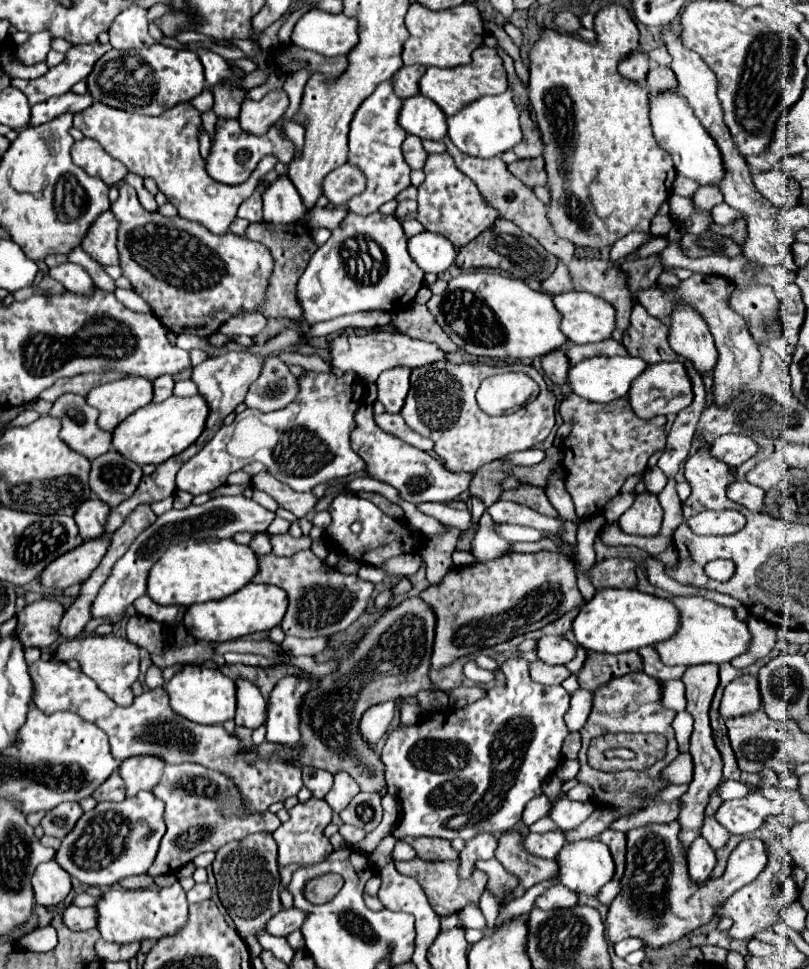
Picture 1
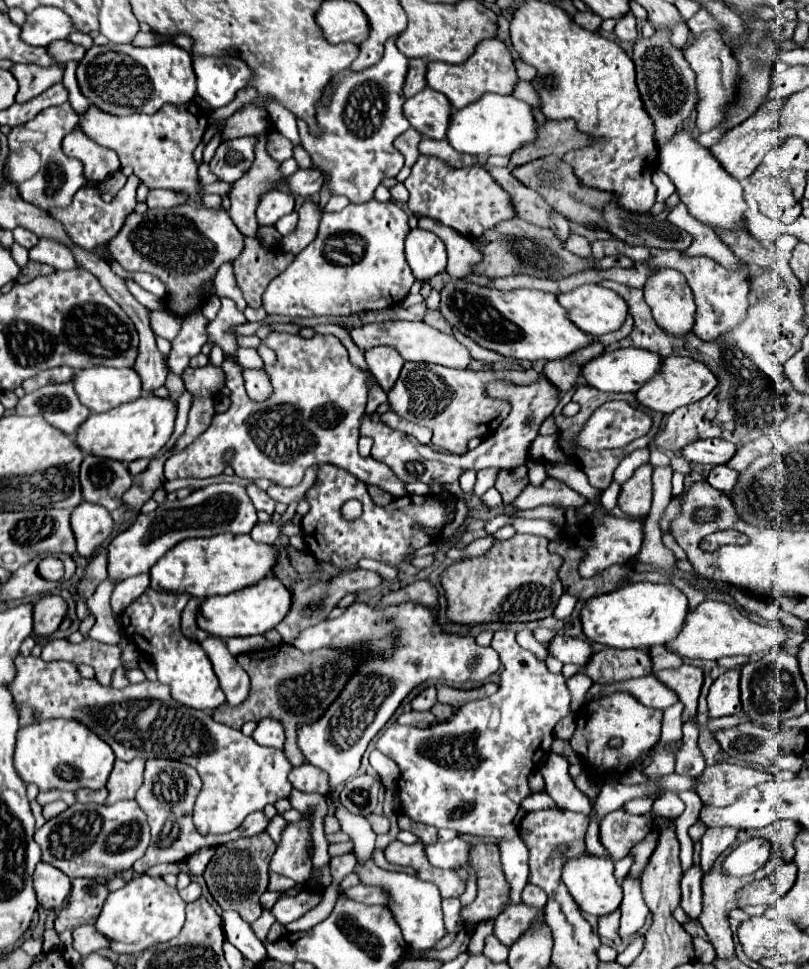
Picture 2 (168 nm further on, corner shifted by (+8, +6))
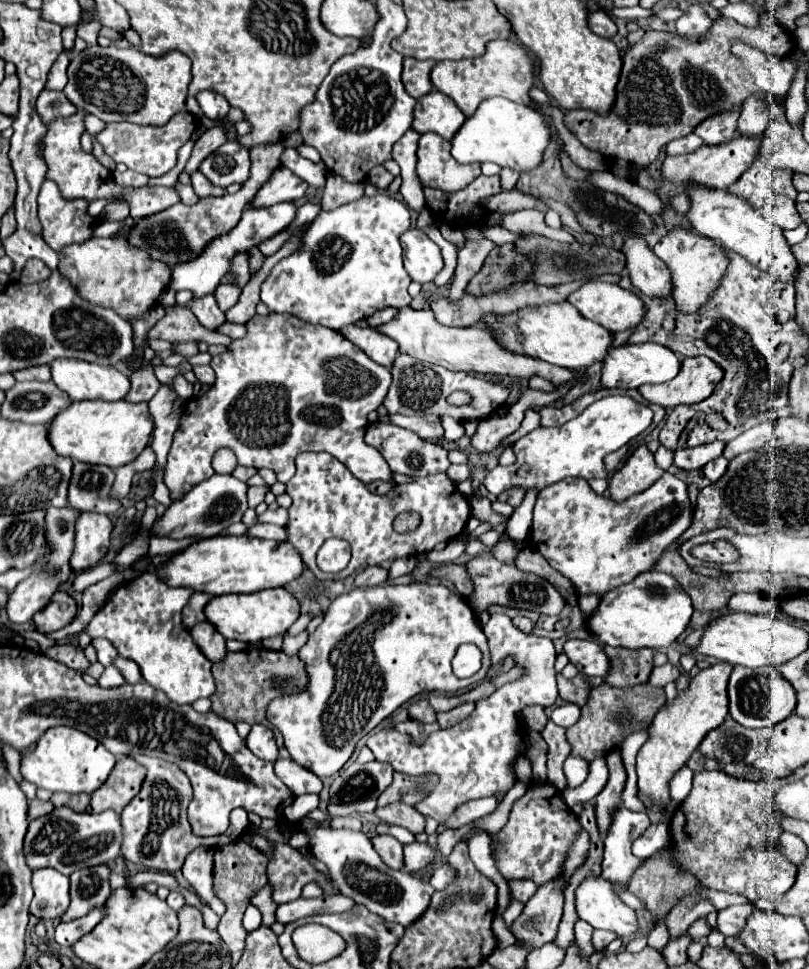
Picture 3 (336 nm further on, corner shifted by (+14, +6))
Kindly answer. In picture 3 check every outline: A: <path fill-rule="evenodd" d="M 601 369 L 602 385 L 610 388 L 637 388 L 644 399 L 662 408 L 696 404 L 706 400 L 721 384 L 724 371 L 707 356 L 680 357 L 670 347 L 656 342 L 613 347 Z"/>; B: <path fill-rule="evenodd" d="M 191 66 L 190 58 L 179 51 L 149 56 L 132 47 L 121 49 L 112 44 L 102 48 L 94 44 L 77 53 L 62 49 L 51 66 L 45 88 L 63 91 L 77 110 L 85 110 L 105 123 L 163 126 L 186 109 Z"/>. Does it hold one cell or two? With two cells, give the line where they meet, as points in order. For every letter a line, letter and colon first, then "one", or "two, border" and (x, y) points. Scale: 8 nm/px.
A: two, border (683, 357), (679, 370), (674, 377), (661, 383), (644, 383), (637, 388)
B: two, border (72, 53), (66, 70), (67, 79), (63, 91)

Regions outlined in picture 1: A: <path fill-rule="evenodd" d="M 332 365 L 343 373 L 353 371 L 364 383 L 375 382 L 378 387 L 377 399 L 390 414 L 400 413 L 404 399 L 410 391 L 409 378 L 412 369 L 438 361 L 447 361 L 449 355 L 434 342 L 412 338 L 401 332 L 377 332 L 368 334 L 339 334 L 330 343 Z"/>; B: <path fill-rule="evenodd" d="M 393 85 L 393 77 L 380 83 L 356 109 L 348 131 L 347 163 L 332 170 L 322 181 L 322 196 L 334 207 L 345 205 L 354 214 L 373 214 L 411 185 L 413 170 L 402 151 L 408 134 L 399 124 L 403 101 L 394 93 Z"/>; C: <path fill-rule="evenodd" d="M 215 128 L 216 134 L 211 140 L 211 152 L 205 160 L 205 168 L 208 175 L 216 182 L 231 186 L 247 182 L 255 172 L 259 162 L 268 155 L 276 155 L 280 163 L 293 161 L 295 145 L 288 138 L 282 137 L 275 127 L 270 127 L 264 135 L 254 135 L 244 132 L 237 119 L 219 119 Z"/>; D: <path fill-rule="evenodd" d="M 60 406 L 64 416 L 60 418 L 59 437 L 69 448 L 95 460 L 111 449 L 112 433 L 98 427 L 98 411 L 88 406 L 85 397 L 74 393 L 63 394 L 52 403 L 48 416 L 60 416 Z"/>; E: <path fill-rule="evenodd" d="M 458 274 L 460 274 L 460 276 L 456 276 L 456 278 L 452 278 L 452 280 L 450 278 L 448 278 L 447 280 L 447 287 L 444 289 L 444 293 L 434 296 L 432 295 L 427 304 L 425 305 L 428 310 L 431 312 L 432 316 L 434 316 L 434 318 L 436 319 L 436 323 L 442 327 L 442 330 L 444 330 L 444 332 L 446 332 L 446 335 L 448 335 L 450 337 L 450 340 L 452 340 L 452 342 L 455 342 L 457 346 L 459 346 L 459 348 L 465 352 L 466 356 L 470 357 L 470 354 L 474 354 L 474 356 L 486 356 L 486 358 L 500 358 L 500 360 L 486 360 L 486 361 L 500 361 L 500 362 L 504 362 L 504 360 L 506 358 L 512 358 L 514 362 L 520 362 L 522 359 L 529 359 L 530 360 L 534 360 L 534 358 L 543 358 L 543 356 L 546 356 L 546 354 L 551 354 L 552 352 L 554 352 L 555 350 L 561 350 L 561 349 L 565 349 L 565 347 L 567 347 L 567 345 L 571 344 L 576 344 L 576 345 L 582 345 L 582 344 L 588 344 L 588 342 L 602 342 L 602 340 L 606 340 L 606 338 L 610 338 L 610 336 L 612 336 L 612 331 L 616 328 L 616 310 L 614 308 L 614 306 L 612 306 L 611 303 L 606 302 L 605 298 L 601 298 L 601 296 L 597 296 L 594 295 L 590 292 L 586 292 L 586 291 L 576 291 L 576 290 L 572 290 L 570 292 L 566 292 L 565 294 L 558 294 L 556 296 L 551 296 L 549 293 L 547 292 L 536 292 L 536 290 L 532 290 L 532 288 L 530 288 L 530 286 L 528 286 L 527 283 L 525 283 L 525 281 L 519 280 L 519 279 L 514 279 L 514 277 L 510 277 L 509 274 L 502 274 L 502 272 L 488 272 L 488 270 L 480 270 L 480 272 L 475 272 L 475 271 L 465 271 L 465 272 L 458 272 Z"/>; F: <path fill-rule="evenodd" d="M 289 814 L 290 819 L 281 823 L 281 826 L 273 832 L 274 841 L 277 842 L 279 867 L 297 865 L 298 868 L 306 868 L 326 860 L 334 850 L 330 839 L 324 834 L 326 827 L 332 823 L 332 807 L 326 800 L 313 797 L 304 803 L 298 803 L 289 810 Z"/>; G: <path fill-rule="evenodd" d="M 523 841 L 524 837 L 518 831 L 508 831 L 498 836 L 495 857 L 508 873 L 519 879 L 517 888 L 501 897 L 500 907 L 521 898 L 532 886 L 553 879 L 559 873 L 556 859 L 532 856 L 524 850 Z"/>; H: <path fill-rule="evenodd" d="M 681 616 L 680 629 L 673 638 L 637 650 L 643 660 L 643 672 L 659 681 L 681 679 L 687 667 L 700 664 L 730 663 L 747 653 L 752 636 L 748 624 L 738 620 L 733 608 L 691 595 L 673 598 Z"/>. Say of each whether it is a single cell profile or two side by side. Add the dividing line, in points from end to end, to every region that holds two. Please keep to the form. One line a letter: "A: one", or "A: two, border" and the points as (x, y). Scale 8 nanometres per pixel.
A: two, border (411, 369), (407, 366), (388, 368), (375, 380), (376, 382)
B: two, border (346, 163), (351, 163), (363, 174), (365, 183), (363, 189), (353, 195), (345, 204)
C: one
D: one
E: two, border (553, 296), (553, 305), (560, 314), (561, 332), (570, 343)
F: one
G: one
H: two, border (655, 645), (657, 654), (666, 664), (672, 666), (682, 664), (686, 667)

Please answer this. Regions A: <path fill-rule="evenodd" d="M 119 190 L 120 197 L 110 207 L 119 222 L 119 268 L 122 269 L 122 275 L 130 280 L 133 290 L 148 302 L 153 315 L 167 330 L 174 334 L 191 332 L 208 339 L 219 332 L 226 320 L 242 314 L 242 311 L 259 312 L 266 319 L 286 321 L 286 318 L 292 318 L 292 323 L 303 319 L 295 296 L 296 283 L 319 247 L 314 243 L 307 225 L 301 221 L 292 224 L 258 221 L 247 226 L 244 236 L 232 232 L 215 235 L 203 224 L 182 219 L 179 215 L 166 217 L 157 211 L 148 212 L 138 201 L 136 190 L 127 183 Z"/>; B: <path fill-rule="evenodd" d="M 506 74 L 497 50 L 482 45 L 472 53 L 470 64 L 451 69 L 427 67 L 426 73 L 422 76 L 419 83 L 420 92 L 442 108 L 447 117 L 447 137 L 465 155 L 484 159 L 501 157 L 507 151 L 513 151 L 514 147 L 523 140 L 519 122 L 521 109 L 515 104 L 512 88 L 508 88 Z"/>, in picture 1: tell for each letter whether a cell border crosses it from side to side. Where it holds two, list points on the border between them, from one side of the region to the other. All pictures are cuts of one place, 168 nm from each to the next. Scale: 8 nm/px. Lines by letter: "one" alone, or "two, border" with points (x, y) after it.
A: two, border (244, 235), (261, 243), (273, 260), (266, 290), (257, 307), (258, 311)
B: two, border (507, 87), (501, 93), (486, 94), (475, 99), (447, 117)

